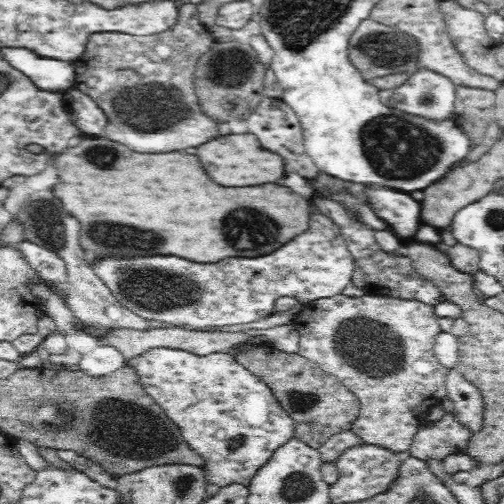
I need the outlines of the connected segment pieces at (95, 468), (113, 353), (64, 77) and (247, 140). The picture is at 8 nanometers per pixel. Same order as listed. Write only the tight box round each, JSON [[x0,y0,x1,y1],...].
[[56,448,117,490],[79,342,128,376],[4,47,76,90],[194,133,282,188]]

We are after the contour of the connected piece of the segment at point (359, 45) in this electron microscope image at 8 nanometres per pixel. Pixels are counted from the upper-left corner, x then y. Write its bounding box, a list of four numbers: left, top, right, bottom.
[347,20,418,83]

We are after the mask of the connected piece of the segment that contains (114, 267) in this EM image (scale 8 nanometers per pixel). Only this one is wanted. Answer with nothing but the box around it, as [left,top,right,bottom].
[93,214,354,330]

